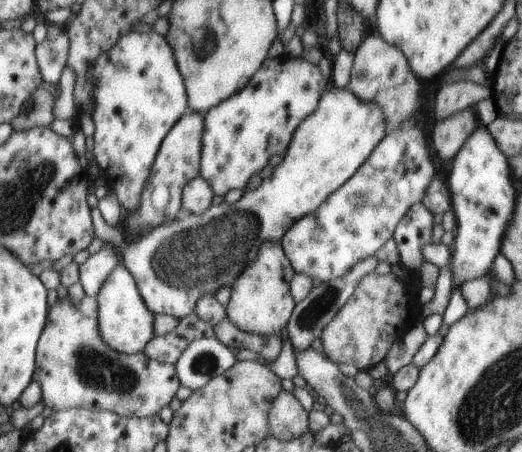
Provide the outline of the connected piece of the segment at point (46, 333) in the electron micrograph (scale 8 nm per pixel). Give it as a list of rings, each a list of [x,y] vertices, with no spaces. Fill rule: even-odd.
[[[85,295],[80,301],[71,302],[69,297],[58,299],[48,309],[46,326],[43,328],[36,347],[36,366],[33,381],[40,384],[41,402],[53,411],[71,408],[112,411],[123,417],[151,417],[160,409],[169,406],[175,397],[179,378],[175,366],[152,360],[146,353],[133,355],[119,353],[103,341],[99,331],[99,306],[97,297]]]

